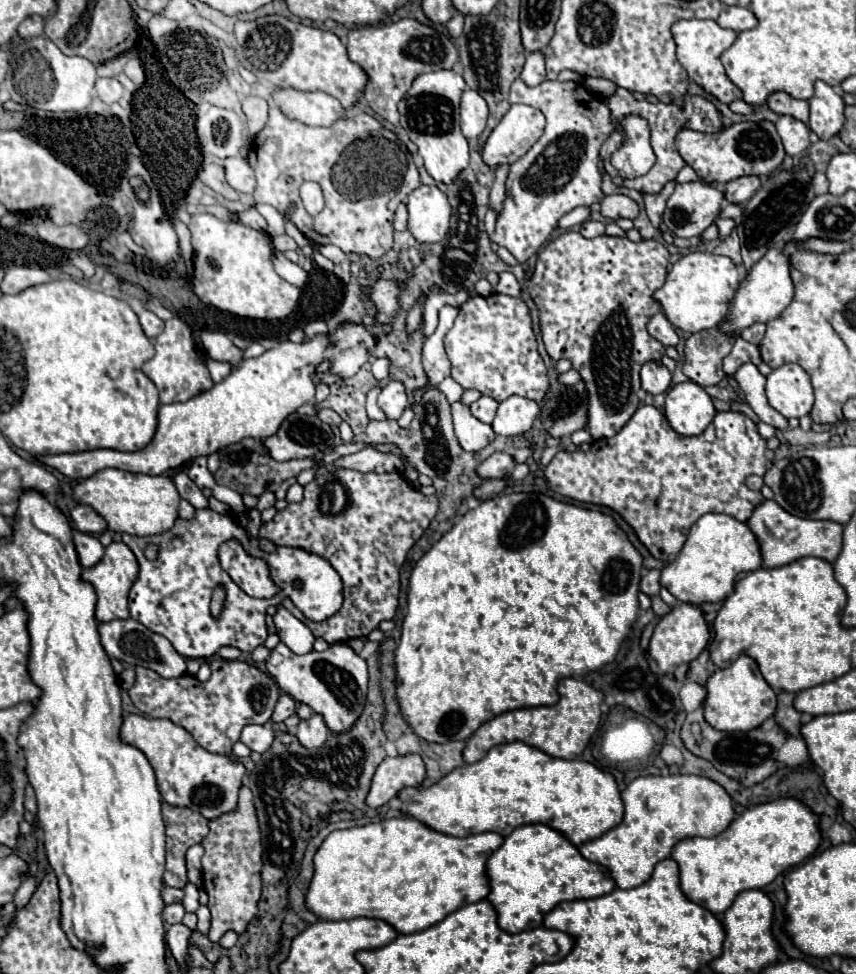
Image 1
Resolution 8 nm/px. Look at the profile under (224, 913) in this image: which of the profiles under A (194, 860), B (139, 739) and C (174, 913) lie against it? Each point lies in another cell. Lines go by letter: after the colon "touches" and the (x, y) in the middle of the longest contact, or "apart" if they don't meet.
A: touches (201, 863)
B: touches (233, 810)
C: apart

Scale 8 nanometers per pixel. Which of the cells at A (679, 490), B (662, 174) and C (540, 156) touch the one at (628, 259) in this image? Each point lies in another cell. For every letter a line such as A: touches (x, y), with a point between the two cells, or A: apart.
A: touches (622, 427)
B: apart
C: touches (543, 245)

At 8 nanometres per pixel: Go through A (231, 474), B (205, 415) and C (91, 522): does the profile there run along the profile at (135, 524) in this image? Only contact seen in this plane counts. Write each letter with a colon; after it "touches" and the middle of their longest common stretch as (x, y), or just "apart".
A: apart
B: touches (122, 470)
C: touches (96, 512)

